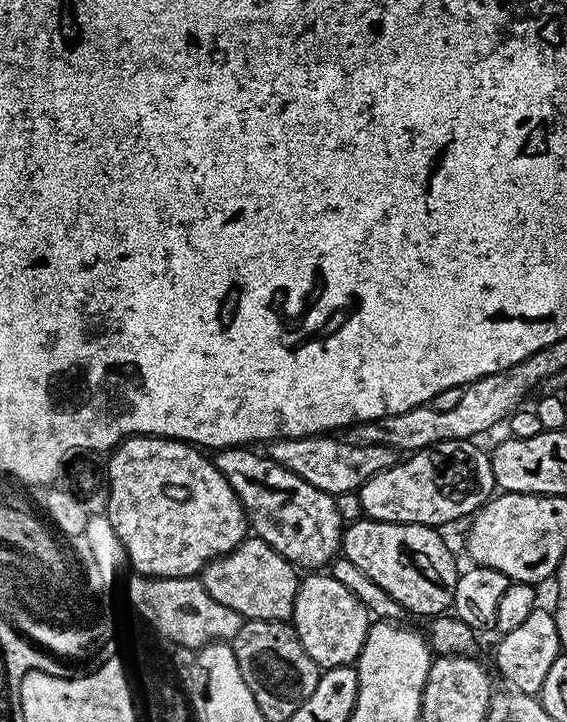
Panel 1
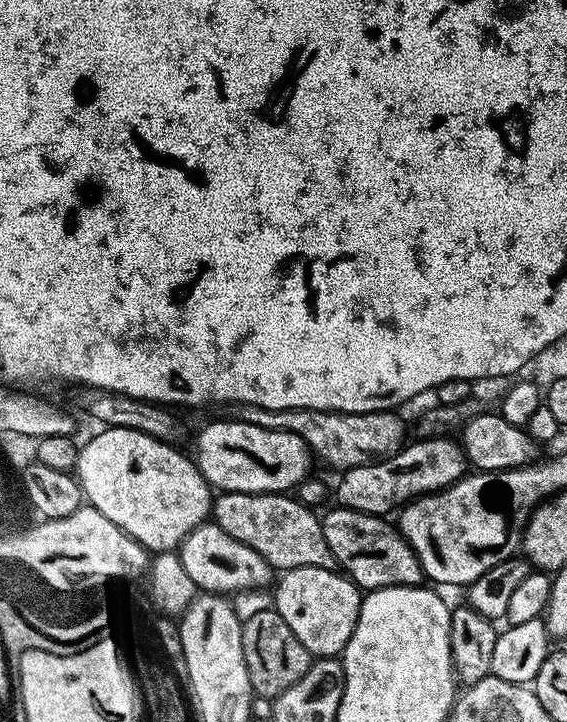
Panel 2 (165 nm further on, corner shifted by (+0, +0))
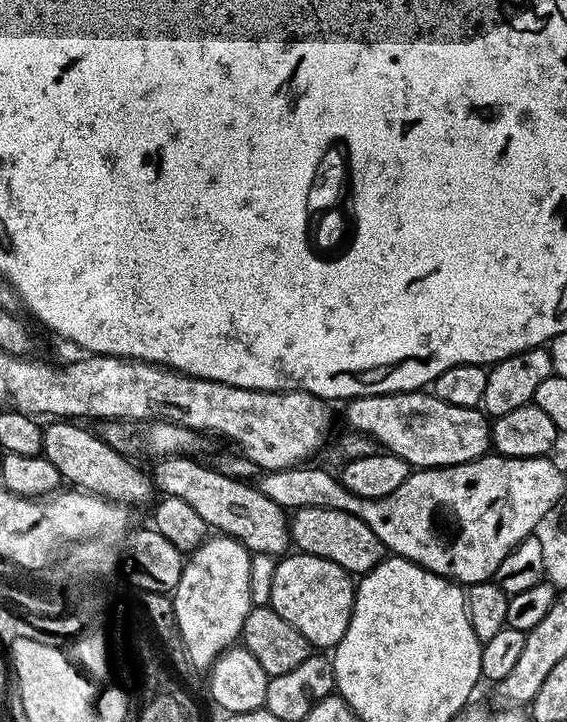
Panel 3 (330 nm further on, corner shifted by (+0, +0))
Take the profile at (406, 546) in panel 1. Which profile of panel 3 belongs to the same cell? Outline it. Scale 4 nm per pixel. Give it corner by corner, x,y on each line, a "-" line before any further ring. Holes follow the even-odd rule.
298,508
290,516
290,540
296,544
301,553
318,558
326,558
338,566
342,566
350,574
363,574
371,568
376,568
380,561
385,559
386,549
384,544
358,518
349,512
342,510
330,510
329,508

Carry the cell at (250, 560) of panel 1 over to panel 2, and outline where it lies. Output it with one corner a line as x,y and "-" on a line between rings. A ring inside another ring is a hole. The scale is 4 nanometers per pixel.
215,522
197,526
180,544
178,555
186,574
190,574
197,589
204,594
235,594
251,588
268,588
274,580
274,569
258,550
238,542
238,538
230,538

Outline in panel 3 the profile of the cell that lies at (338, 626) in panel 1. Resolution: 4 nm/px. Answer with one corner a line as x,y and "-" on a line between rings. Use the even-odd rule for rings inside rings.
307,554
292,555
276,560
268,604
278,615
286,618
286,622
290,622
290,626
294,626
294,630
298,630
298,634
302,634
313,649
335,649
342,634
346,634
346,626
350,626
356,601
353,577
342,566
326,558

